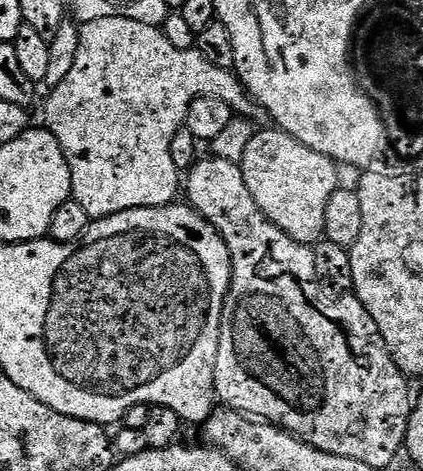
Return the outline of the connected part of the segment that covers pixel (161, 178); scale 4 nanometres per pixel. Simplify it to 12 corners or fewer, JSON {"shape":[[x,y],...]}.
{"shape":[[105,18],[44,126],[91,220],[179,197],[172,136],[212,96],[258,128],[233,70]]}

